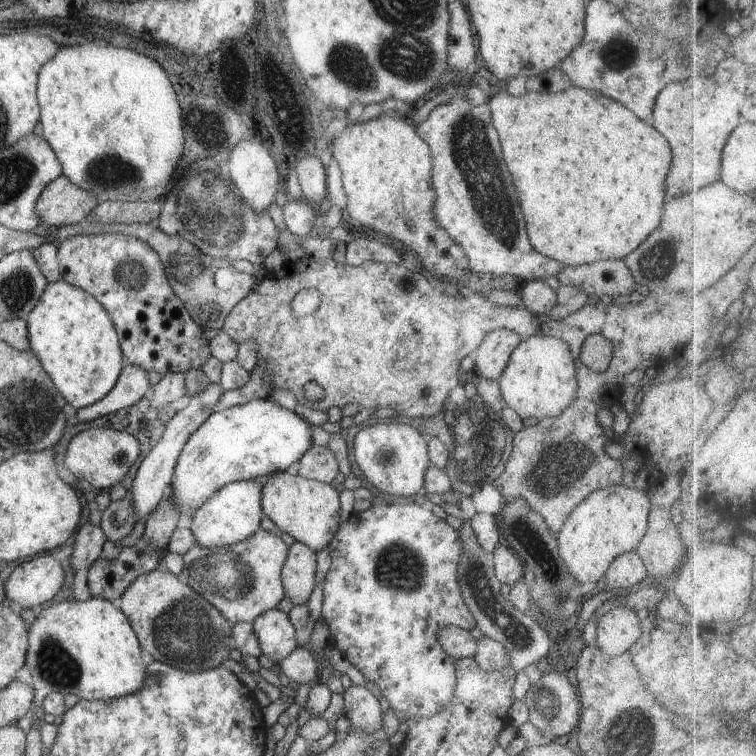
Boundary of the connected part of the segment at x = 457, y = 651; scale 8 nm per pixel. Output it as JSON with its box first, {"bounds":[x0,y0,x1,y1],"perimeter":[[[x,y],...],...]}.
{"bounds":[438,626,477,660],"perimeter":[[[446,626],[438,633],[442,650],[455,660],[472,658],[476,654],[477,640],[468,629]]]}

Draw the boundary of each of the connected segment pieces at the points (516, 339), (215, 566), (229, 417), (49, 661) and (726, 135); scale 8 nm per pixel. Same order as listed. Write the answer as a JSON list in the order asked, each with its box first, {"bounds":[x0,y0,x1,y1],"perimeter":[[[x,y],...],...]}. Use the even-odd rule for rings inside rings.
[{"bounds":[472,329,522,380],"perimeter":[[[508,329],[490,332],[473,354],[474,371],[472,376],[500,380],[512,351],[520,342],[522,340],[517,332],[510,332]]]},{"bounds":[179,527,289,624],"perimeter":[[[260,527],[254,536],[234,546],[206,550],[196,544],[183,556],[179,578],[219,610],[228,622],[252,624],[263,612],[276,608],[285,596],[281,570],[289,547],[280,535],[280,530],[267,532]]]},{"bounds":[167,399,312,514],"perimeter":[[[269,399],[251,400],[214,412],[183,446],[167,495],[180,514],[193,514],[209,496],[227,484],[286,471],[312,446],[312,426],[306,419]]]},{"bounds":[26,595,147,717],"perimeter":[[[90,595],[88,600],[49,603],[28,627],[26,668],[34,682],[35,717],[42,717],[42,700],[50,693],[74,694],[89,701],[132,696],[142,688],[147,657],[128,618],[109,600]]]},{"bounds":[653,76,745,198],"perimeter":[[[703,76],[700,78],[687,78],[686,80],[681,80],[680,82],[672,82],[672,84],[668,84],[668,86],[662,88],[662,90],[658,93],[658,96],[656,97],[653,108],[653,127],[656,128],[658,132],[661,132],[662,136],[666,137],[666,140],[668,141],[668,144],[670,145],[672,151],[671,167],[665,180],[665,192],[669,198],[679,197],[680,195],[686,194],[686,192],[700,192],[702,188],[722,181],[722,176],[724,176],[724,159],[728,140],[730,140],[732,132],[734,132],[734,130],[737,130],[737,128],[741,126],[745,119],[741,112],[740,105],[738,104],[738,98],[734,98],[734,100],[732,100],[732,98],[730,98],[732,94],[729,93],[725,88],[722,88],[722,85],[718,84],[716,80],[717,79],[715,76]]]}]

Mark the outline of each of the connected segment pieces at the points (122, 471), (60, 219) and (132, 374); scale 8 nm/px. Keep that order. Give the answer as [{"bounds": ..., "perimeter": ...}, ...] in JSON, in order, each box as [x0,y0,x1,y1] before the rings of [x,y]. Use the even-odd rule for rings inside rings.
[{"bounds":[63,428,140,491],"perimeter":[[[89,428],[79,432],[63,450],[66,468],[79,480],[86,480],[92,487],[110,491],[114,484],[122,482],[134,462],[140,456],[140,443],[128,432],[111,428]]]},{"bounds":[34,176,97,228],"perimeter":[[[61,176],[43,188],[34,212],[41,223],[60,228],[68,224],[80,224],[97,203],[96,196],[70,184]]]},{"bounds":[77,363,150,422],"perimeter":[[[126,363],[114,388],[111,388],[106,396],[90,406],[77,410],[78,420],[90,422],[109,414],[116,414],[119,410],[142,400],[148,388],[150,388],[150,382],[146,370]]]}]

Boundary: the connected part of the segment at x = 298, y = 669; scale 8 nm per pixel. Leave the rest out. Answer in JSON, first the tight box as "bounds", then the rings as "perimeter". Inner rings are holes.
{"bounds":[278,647,317,684],"perimeter":[[[298,647],[291,652],[278,665],[281,672],[284,672],[289,680],[294,680],[298,684],[316,684],[317,661],[313,654],[306,647]]]}

